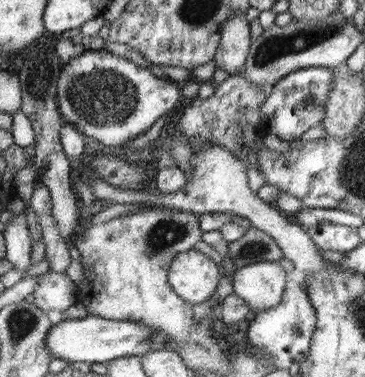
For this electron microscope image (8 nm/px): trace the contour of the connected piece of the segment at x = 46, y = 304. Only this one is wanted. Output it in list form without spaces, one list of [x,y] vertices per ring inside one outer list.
[[[48,270],[37,277],[34,305],[42,311],[64,311],[78,300],[77,285],[65,272]]]

